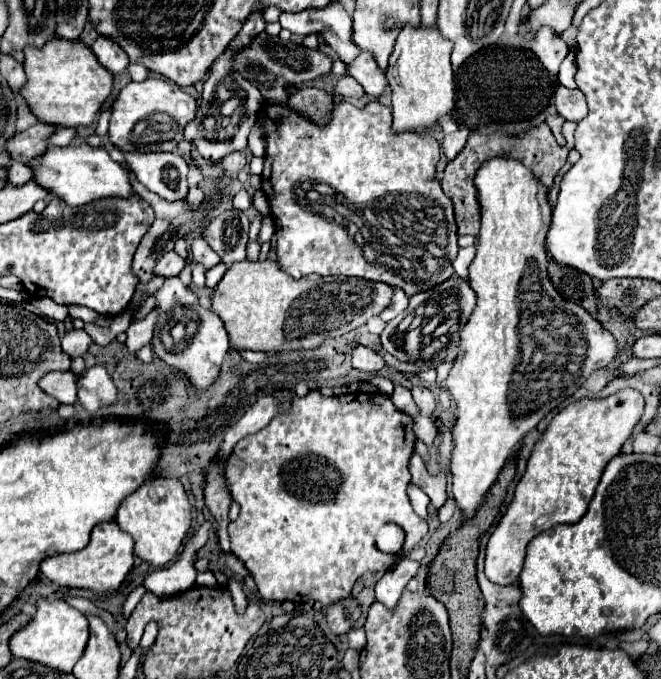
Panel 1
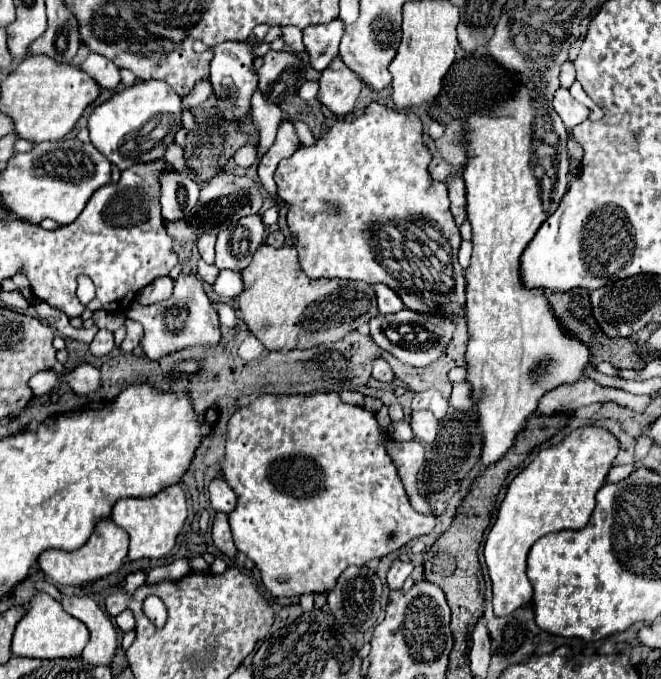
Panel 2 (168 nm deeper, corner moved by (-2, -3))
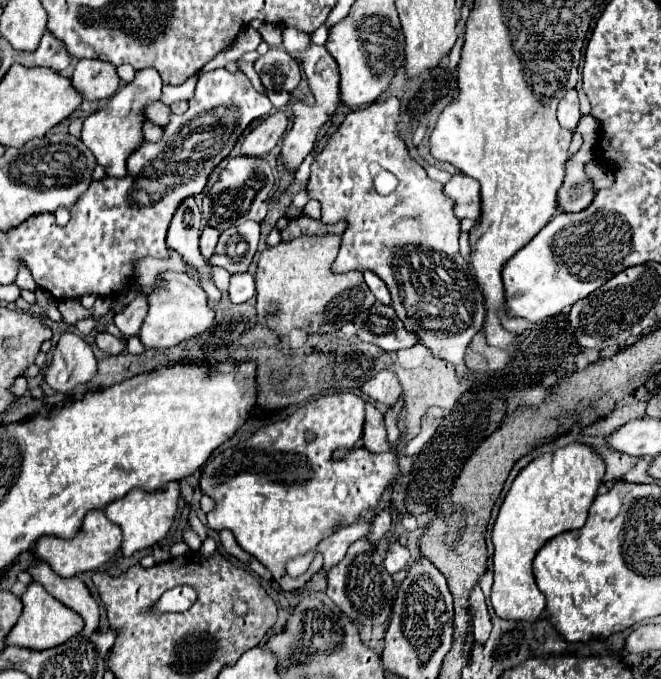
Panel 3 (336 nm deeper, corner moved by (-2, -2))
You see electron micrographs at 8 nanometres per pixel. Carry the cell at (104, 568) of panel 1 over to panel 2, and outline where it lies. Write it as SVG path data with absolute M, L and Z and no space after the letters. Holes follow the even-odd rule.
M102 519L96 523L92 537L80 549L76 551L46 549L38 557L38 565L46 573L46 577L56 585L80 585L118 571L126 555L128 555L128 533L122 527L118 527L114 521Z

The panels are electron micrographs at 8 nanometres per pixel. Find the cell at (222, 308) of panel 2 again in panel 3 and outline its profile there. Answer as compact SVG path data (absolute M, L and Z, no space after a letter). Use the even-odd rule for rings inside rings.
M188 196L186 200L180 202L180 206L176 208L176 212L172 216L168 236L166 236L166 244L168 244L168 248L182 254L184 260L198 270L198 274L202 276L202 288L208 294L208 302L210 302L210 306L216 306L220 302L222 294L210 282L208 268L204 266L204 258L198 250L200 222L202 222L202 214L200 214L194 198Z

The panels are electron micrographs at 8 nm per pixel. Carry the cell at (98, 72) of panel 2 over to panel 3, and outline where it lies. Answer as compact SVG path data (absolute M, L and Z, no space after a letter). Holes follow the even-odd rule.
M82 58L74 68L72 84L86 100L106 100L118 90L120 78L114 64L98 58Z

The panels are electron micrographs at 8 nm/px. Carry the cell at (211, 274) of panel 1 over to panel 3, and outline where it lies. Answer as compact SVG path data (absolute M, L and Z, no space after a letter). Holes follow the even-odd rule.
M232 274L230 276L230 288L228 288L228 294L230 294L230 300L234 304L240 304L240 302L248 302L256 290L254 290L254 278L252 274Z

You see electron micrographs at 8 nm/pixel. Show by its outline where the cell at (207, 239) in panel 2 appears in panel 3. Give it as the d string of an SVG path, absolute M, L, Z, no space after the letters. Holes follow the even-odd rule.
M206 226L206 228L202 230L202 236L200 236L200 252L202 252L202 256L204 256L206 260L214 254L214 248L216 248L218 236L220 236L220 232L218 232L216 228Z

